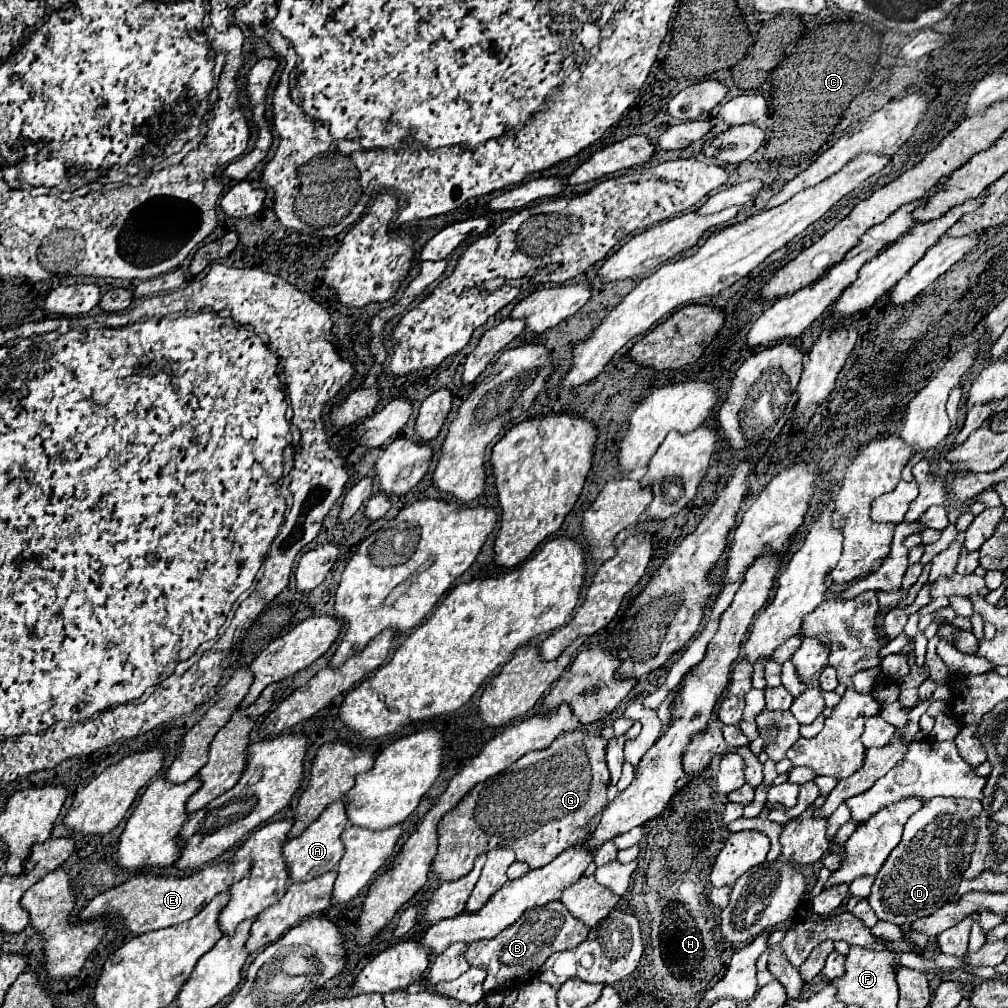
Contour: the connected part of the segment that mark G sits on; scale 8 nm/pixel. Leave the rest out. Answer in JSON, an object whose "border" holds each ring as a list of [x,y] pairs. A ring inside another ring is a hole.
{"border":[[[580,730],[562,734],[552,742],[550,748],[528,752],[504,772],[486,782],[474,786],[454,810],[450,810],[438,824],[438,852],[432,862],[432,870],[442,882],[458,880],[472,870],[476,856],[492,848],[504,846],[514,848],[516,860],[526,862],[530,868],[540,868],[552,862],[566,848],[574,848],[590,838],[588,824],[606,806],[606,788],[610,784],[610,774],[606,768],[606,746],[608,738],[596,734],[584,734]]]}

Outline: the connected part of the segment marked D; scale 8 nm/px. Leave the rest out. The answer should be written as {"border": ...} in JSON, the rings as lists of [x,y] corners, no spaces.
{"border":[[[932,798],[922,810],[910,816],[902,842],[874,876],[868,904],[878,920],[906,924],[950,902],[962,882],[962,870],[966,870],[970,854],[974,852],[974,838],[978,834],[978,830],[974,830],[976,816],[978,800],[964,798]]]}

